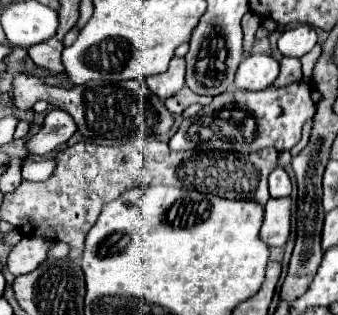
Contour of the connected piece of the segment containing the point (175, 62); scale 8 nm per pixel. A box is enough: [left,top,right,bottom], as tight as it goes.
[144,56,186,100]

